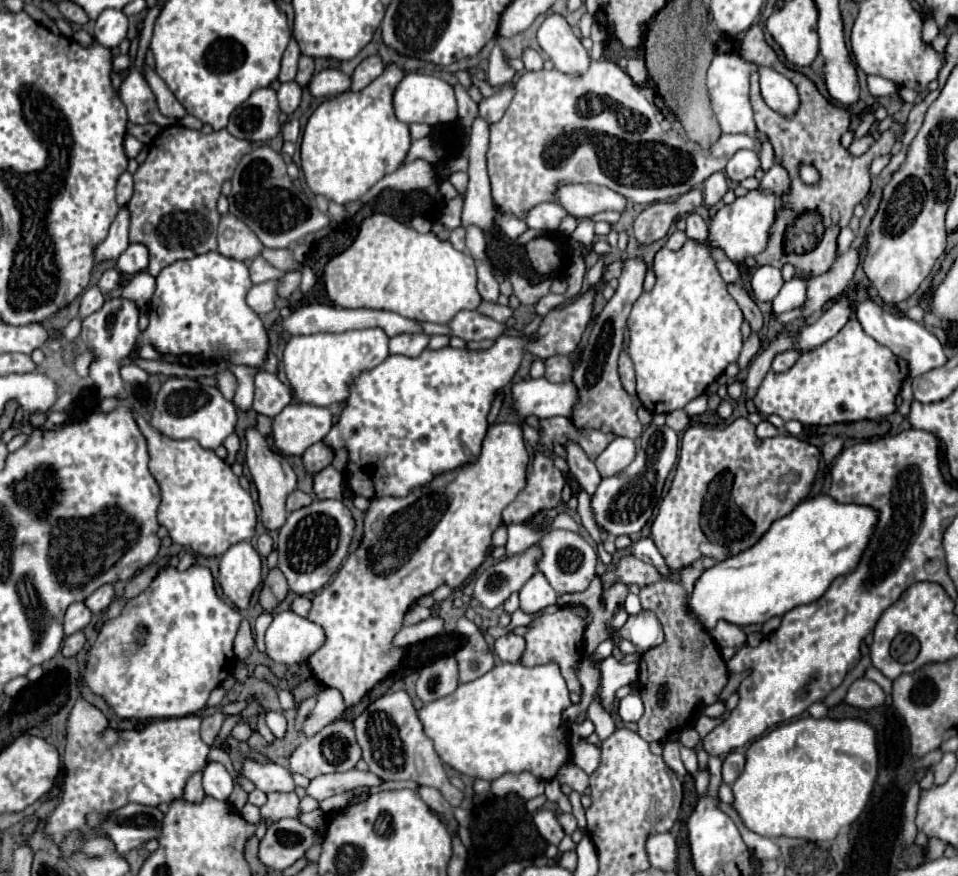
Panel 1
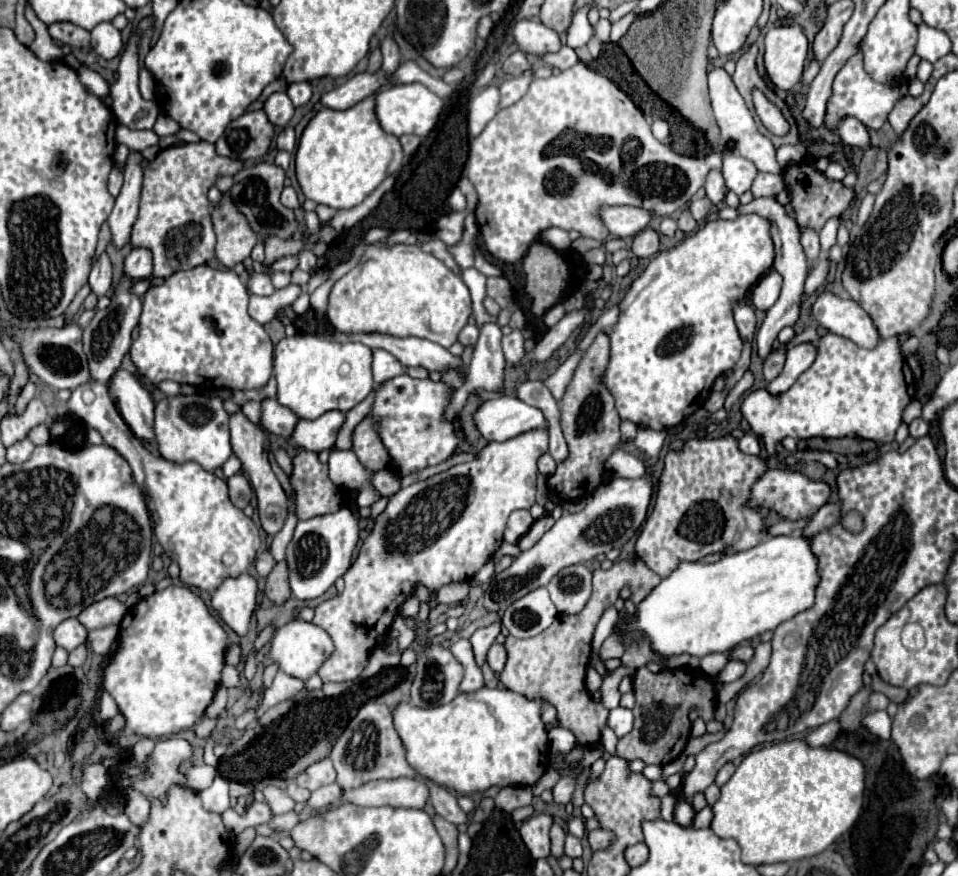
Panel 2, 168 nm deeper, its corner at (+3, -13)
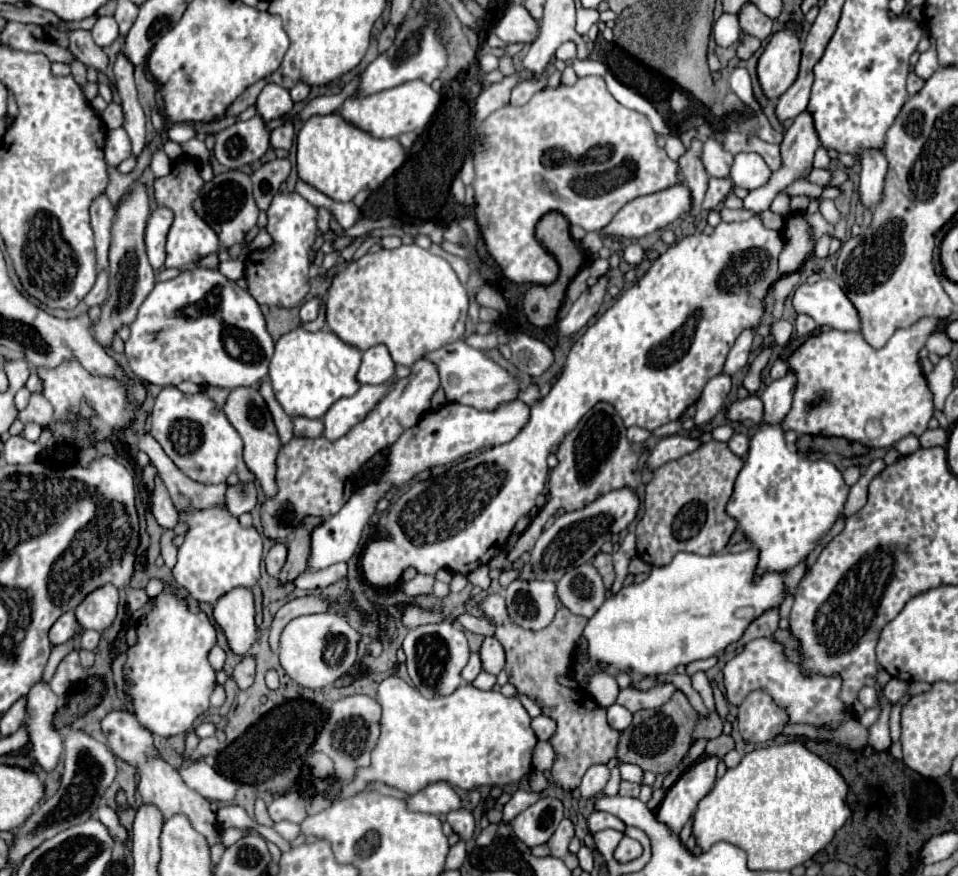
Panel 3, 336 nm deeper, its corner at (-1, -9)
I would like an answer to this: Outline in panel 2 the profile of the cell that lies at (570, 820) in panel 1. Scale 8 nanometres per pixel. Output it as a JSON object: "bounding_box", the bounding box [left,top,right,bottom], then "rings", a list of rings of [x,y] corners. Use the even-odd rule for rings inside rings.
{"bounding_box":[565,834,581,858],"rings":[[[567,834],[567,838],[565,838],[565,854],[569,856],[569,858],[575,858],[575,856],[581,856],[581,842],[579,842],[579,838],[575,838],[573,834]]]}

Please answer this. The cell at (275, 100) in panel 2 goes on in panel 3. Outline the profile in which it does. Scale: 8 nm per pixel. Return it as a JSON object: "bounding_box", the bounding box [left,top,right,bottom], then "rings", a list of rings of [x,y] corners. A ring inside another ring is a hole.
{"bounding_box":[255,82,293,120],"rings":[[[269,82],[261,90],[261,94],[255,102],[255,108],[263,120],[273,120],[273,118],[281,118],[281,116],[289,114],[293,108],[293,100],[289,98],[287,88]]]}

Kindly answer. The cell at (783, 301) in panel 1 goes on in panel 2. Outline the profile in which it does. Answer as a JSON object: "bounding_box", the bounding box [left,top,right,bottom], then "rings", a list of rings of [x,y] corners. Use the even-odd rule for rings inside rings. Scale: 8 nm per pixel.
{"bounding_box":[739,196,809,358],"rings":[[[775,196],[771,198],[753,198],[753,202],[749,204],[739,204],[739,214],[759,214],[763,218],[769,220],[771,224],[771,238],[775,244],[775,262],[773,262],[773,270],[777,270],[783,276],[783,288],[781,288],[781,296],[779,300],[767,310],[767,318],[763,320],[759,332],[757,332],[757,348],[759,348],[759,356],[767,358],[769,352],[773,350],[773,342],[777,340],[777,334],[781,328],[785,326],[793,326],[799,320],[799,312],[801,312],[801,300],[803,300],[803,284],[805,278],[809,276],[809,266],[807,266],[807,258],[803,252],[803,246],[799,242],[801,238],[801,230],[795,222],[795,218],[789,216],[787,208],[777,202]]]}

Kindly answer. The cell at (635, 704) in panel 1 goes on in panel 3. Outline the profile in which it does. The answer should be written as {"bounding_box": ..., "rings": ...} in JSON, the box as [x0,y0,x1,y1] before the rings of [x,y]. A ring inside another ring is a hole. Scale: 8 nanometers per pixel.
{"bounding_box":[607,704,631,730],"rings":[[[611,704],[609,708],[607,708],[607,722],[609,722],[609,726],[611,728],[615,728],[615,730],[625,730],[629,724],[631,724],[631,712],[627,710],[627,708],[623,708],[621,704]]]}

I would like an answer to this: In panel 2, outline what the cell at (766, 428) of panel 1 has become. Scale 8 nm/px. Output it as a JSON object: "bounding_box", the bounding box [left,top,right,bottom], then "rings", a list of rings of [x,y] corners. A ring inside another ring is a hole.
{"bounding_box":[739,434,761,454],"rings":[[[745,434],[741,440],[739,440],[739,448],[745,452],[745,454],[761,454],[761,444],[759,444],[759,438],[755,434]]]}

